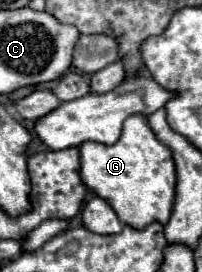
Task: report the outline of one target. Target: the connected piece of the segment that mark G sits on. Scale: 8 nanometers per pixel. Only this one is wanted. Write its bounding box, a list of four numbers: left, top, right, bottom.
[81,114,175,226]

